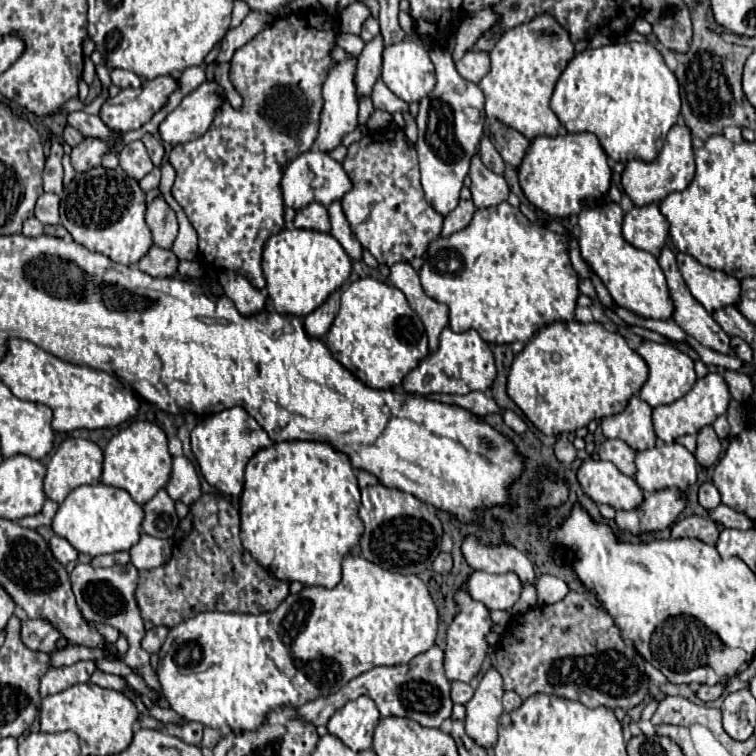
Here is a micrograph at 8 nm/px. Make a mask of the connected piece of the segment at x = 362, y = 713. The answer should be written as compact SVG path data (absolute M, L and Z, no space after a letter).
M367 696L347 702L327 722L327 732L337 736L351 750L371 750L373 730L381 714L375 702Z

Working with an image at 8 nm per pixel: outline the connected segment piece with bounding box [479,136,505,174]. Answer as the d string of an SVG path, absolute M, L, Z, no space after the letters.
M485 136L483 140L481 140L481 144L479 144L479 156L481 156L481 160L483 160L483 164L491 170L491 172L495 172L495 174L503 174L503 170L505 170L505 162L503 162L503 158L499 156L499 152L495 150L495 146L491 144L491 140Z

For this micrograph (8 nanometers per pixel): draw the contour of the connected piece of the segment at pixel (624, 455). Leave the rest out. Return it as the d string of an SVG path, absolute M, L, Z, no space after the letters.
M605 440L599 446L599 458L613 462L627 476L635 474L635 450L629 448L629 444L625 444L623 440Z

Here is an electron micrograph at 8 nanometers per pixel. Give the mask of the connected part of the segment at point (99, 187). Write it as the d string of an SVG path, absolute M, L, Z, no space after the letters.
M95 166L89 172L79 172L69 186L65 186L61 194L61 224L67 228L67 232L73 236L73 240L89 250L101 252L109 256L113 262L119 262L123 266L137 264L141 256L151 248L151 232L145 224L145 196L137 184L137 180L129 178L121 168L107 170L103 166Z

